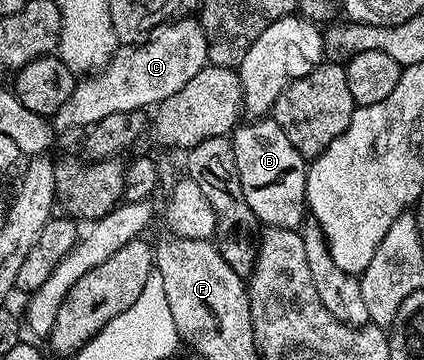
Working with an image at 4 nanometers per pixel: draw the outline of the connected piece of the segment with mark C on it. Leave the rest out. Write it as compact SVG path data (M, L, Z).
M193 17L178 18L155 28L148 41L140 45L120 46L108 65L99 72L84 76L76 82L73 95L66 101L60 111L52 118L56 134L66 128L83 126L86 129L105 119L108 115L128 113L129 110L147 109L158 105L174 92L185 87L189 80L197 75L208 64L208 41L204 34L203 25Z

